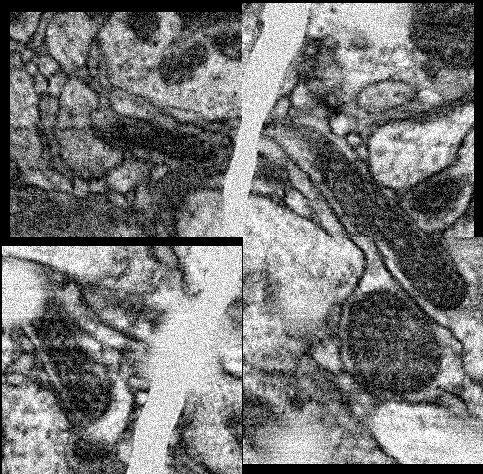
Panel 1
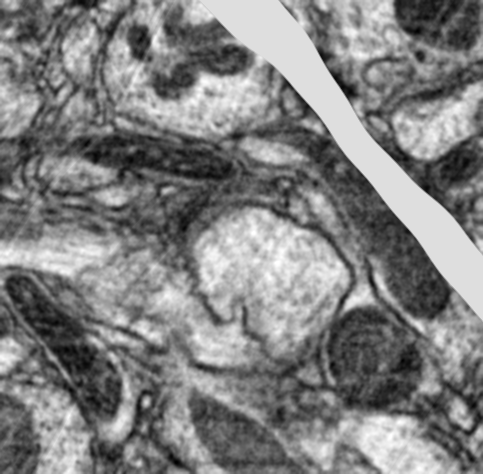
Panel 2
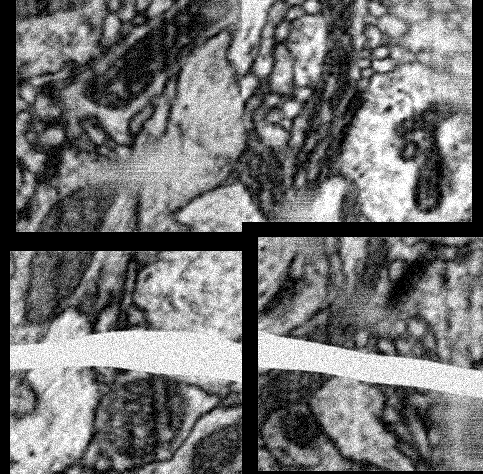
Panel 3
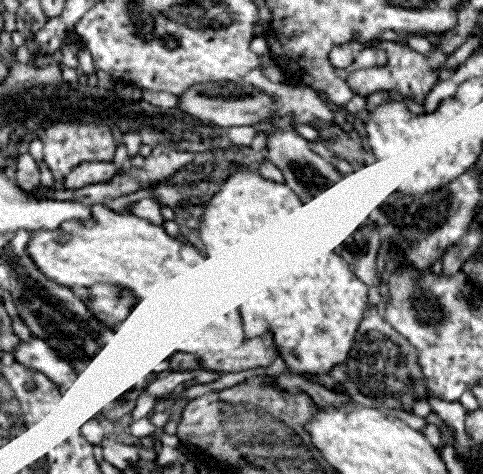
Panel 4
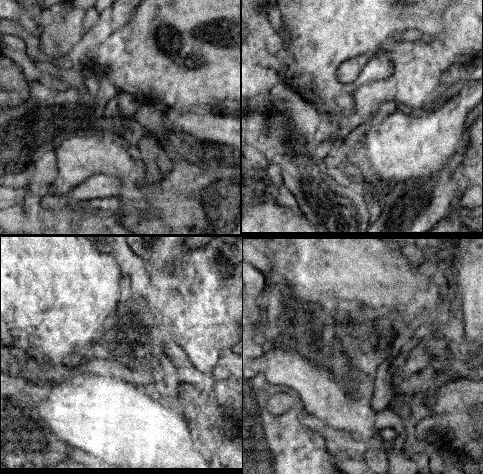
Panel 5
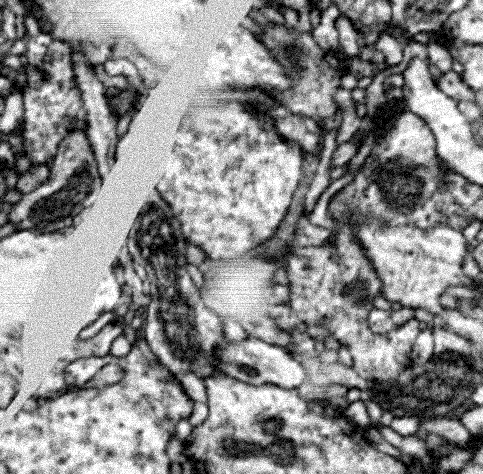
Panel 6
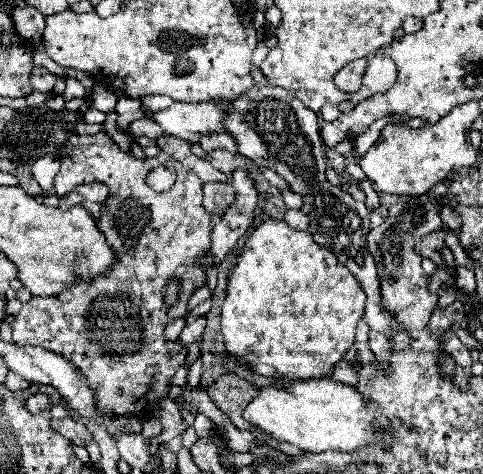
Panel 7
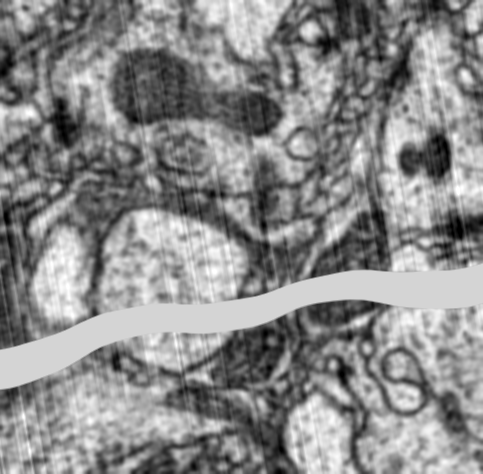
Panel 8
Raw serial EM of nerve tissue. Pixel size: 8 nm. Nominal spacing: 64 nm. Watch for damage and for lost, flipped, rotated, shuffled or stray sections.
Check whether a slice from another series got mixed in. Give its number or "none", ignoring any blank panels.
none

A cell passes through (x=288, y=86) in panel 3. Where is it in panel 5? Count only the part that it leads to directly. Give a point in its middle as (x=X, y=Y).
(x=100, y=186)

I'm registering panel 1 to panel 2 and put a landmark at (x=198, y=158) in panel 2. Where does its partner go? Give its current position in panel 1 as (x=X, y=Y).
(x=183, y=140)

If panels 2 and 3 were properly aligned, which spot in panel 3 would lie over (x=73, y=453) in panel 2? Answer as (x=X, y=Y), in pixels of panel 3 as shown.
(x=37, y=54)

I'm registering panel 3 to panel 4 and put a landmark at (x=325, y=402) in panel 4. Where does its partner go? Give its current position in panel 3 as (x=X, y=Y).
(x=105, y=311)

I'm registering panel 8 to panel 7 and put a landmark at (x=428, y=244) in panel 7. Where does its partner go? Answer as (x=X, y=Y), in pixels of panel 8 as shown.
(x=235, y=450)

